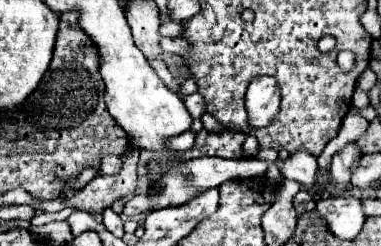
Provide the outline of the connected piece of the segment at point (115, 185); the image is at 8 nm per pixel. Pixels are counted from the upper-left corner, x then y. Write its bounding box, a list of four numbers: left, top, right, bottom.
[66,147,138,213]

